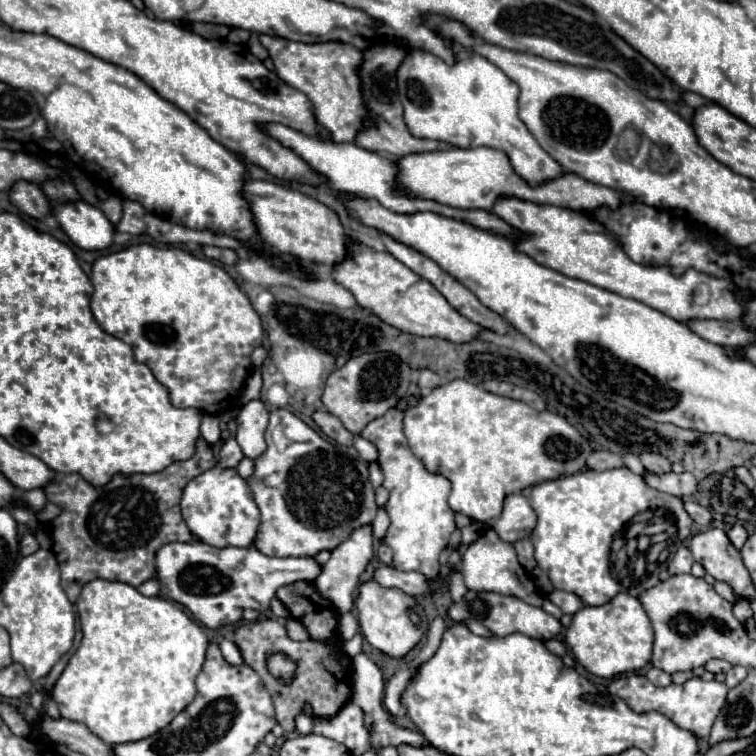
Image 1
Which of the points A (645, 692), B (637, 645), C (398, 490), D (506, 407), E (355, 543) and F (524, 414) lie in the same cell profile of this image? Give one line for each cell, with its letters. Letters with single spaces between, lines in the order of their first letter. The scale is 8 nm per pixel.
A
B
C
D F
E

